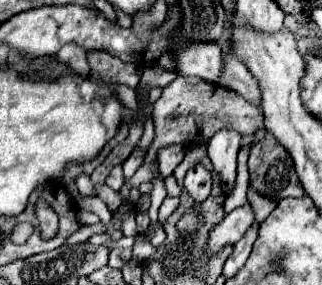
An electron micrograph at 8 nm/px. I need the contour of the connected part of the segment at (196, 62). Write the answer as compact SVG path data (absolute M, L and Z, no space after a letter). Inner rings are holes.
M177 44L177 74L199 76L205 82L217 82L223 66L221 44Z

